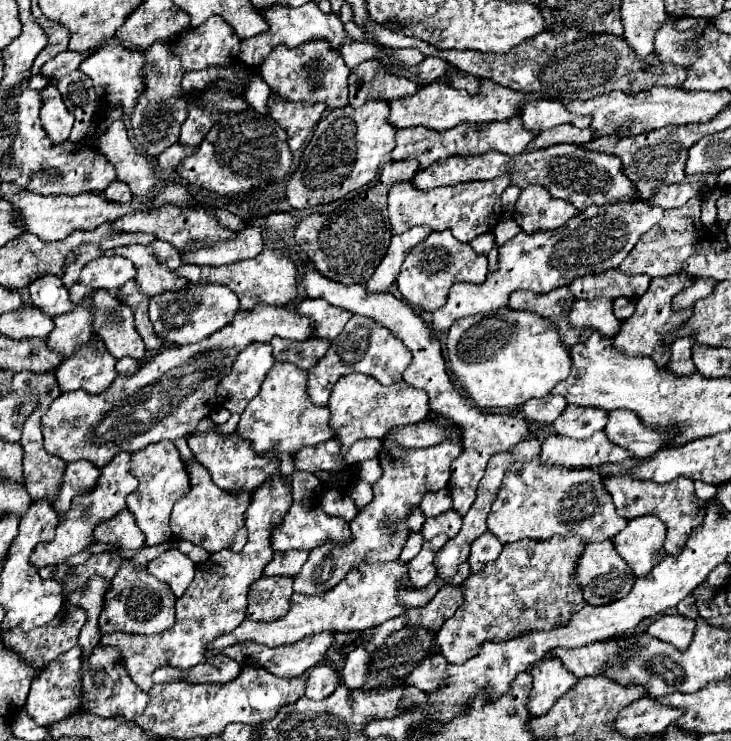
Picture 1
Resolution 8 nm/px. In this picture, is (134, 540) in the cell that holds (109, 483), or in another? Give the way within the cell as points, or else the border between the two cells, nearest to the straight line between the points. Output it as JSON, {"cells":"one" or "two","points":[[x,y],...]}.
{"cells":"two","points":[[95,542],[94,528],[101,521],[109,520],[109,517],[115,516],[120,510],[127,507]]}

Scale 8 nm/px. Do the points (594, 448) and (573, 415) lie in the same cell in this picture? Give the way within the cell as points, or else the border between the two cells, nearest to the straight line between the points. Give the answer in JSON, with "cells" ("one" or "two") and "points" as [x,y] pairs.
{"cells":"two","points":[[556,433],[557,435],[568,437],[569,439],[587,440],[590,439],[590,436],[592,436],[592,434],[595,434],[596,432],[603,430]]}

